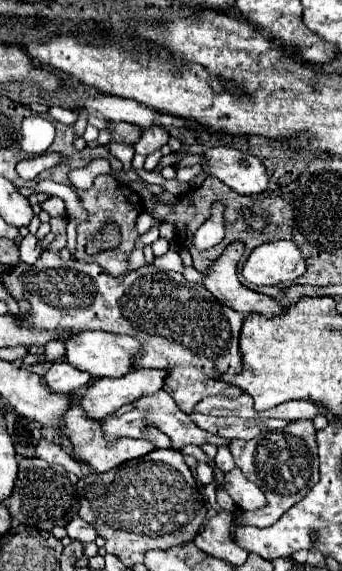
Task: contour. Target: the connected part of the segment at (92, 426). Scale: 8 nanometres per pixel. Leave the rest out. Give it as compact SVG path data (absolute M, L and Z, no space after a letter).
M71 407L71 409L67 411L63 431L65 431L65 435L71 439L75 455L77 455L83 463L87 463L93 471L97 471L97 473L111 471L111 469L119 467L121 463L131 461L131 459L137 459L137 457L143 457L143 455L147 455L147 453L151 453L151 451L155 449L153 443L149 443L149 441L145 441L145 439L131 439L131 437L121 437L121 439L109 443L109 441L103 437L101 421L87 417L87 413L83 411L83 407Z

